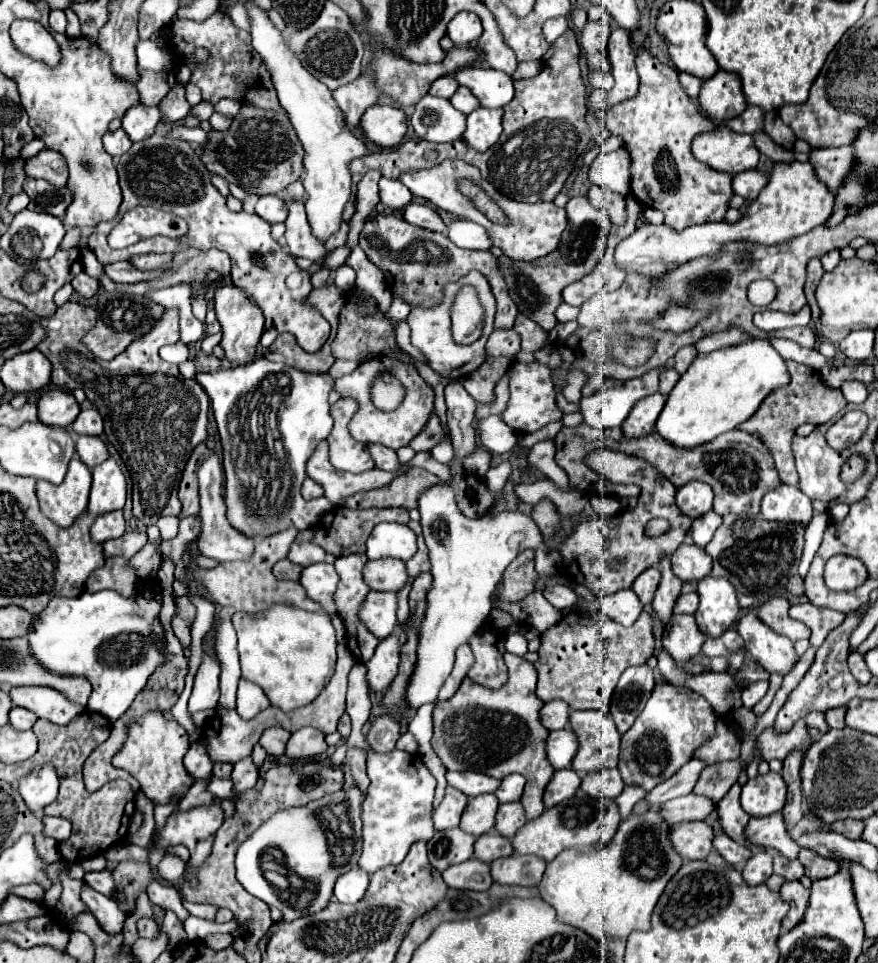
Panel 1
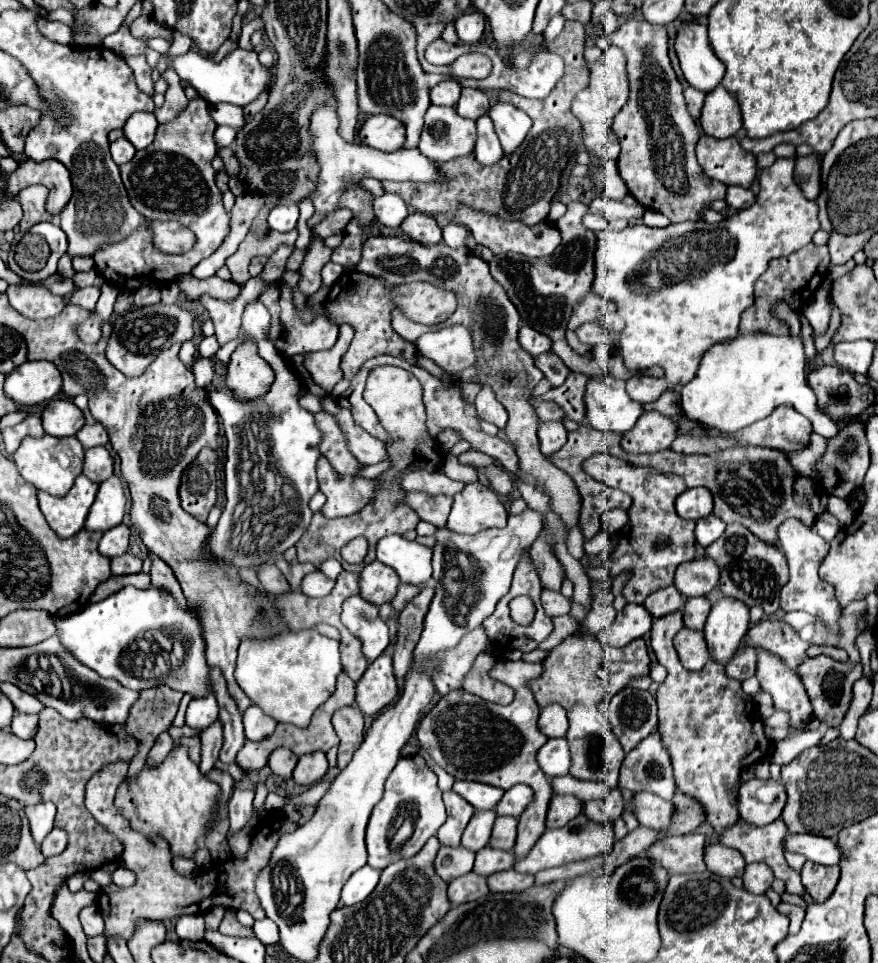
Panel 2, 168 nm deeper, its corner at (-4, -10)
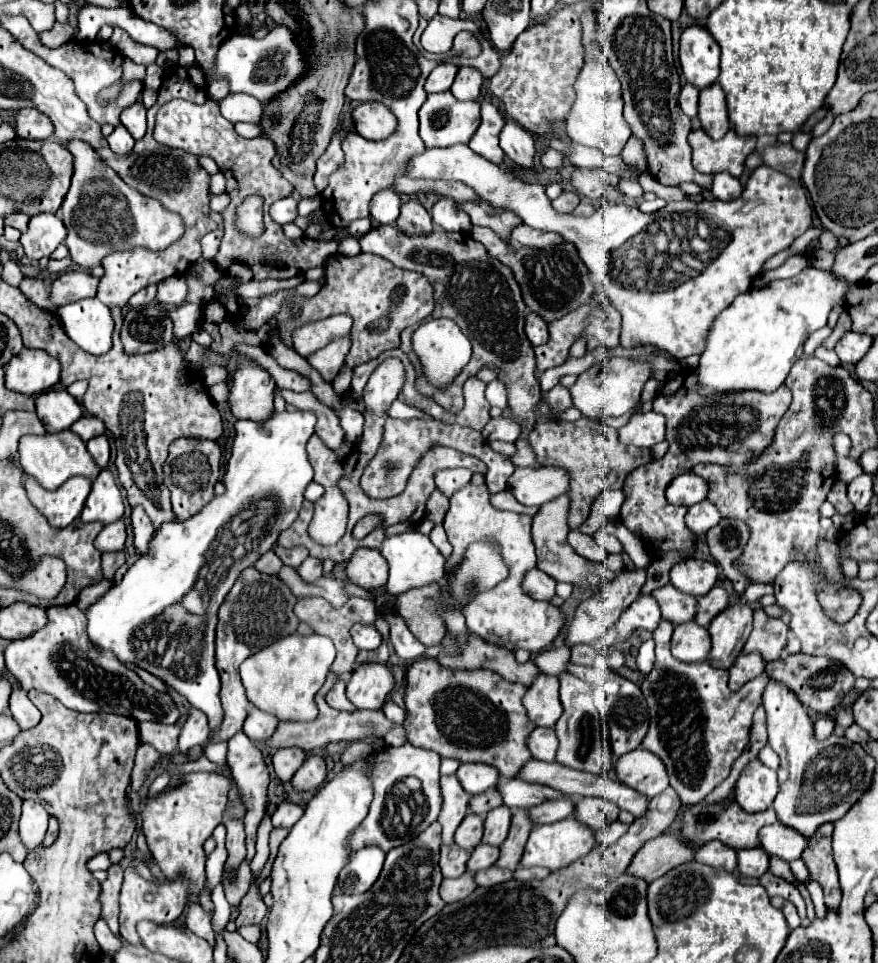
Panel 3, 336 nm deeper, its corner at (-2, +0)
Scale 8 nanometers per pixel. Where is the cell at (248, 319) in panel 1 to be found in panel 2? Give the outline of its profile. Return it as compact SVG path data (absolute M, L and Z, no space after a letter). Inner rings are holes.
M248 338L246 344L238 346L232 354L226 374L226 384L238 400L254 400L256 396L264 396L272 386L274 372L270 364L260 358L256 344Z

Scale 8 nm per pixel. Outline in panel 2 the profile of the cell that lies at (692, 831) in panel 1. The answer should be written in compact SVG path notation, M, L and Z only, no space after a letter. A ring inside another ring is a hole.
M684 834L684 836L668 836L664 840L656 840L652 848L648 848L648 858L660 862L668 868L668 874L692 874L704 872L704 834Z

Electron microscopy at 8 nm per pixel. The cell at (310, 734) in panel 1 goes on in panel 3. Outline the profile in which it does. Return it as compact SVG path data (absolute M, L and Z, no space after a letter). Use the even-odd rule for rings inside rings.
M312 754L304 760L302 768L296 770L294 778L292 778L292 786L296 790L310 790L310 788L318 788L324 780L326 780L326 764L324 764L324 756L322 754Z

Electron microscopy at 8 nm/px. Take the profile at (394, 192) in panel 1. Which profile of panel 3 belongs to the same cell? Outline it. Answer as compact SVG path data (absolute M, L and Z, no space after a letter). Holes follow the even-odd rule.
M380 190L370 202L370 216L378 224L394 224L400 214L400 196L394 190Z

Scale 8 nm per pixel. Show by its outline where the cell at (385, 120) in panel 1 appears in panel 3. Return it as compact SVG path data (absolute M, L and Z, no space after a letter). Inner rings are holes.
M364 102L352 112L354 128L366 140L384 140L394 134L398 120L382 102Z

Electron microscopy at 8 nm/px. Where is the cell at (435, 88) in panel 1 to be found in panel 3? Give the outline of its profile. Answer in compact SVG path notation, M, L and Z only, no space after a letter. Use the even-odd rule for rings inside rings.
M450 62L438 64L426 80L426 92L446 92L446 90L450 90L456 74L458 74L458 68L454 64L450 64Z

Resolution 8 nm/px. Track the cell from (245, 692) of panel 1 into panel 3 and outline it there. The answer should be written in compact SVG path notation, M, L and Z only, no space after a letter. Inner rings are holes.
M252 706L248 710L248 716L244 720L244 732L246 736L250 736L254 742L270 738L270 734L274 734L278 724L278 718L274 718L272 714L266 714L262 710L258 710L256 706Z

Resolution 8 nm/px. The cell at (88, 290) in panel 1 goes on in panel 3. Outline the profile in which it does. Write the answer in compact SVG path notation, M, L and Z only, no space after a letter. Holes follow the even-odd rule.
M72 270L52 282L50 296L54 298L56 306L64 306L64 304L70 304L82 298L96 296L96 286L98 286L98 278L82 270Z

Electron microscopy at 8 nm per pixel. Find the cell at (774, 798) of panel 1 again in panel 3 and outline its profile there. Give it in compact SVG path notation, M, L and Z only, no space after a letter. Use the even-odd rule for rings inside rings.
M758 758L750 760L750 764L742 770L736 782L736 802L746 812L762 812L768 810L778 794L776 772L764 766Z

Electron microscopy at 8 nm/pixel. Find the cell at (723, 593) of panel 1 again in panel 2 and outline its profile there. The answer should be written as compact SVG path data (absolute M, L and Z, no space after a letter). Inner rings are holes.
M722 598L720 602L716 602L704 626L712 658L718 664L726 664L740 648L740 642L748 628L750 616L746 604L732 598Z

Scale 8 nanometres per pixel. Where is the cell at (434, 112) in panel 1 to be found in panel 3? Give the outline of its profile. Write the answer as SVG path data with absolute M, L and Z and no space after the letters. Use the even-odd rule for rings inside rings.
M452 92L428 94L428 100L420 108L420 138L426 148L448 148L454 144L468 144L480 124L478 102L458 102Z

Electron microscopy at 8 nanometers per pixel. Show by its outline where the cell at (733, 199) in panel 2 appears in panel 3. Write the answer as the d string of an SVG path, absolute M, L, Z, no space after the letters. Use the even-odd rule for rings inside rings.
M716 174L712 184L712 194L718 200L734 200L742 194L742 184L732 174Z

